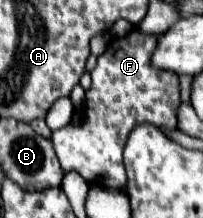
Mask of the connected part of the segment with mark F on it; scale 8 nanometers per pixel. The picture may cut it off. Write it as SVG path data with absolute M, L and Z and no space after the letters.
M134 29L132 33L114 39L98 57L92 75L92 87L86 93L80 125L66 125L52 133L52 145L64 173L76 171L94 185L126 191L126 171L122 163L122 149L126 137L142 121L156 127L176 129L174 113L180 105L178 77L174 73L158 73L150 69L150 53L158 37L146 37Z

